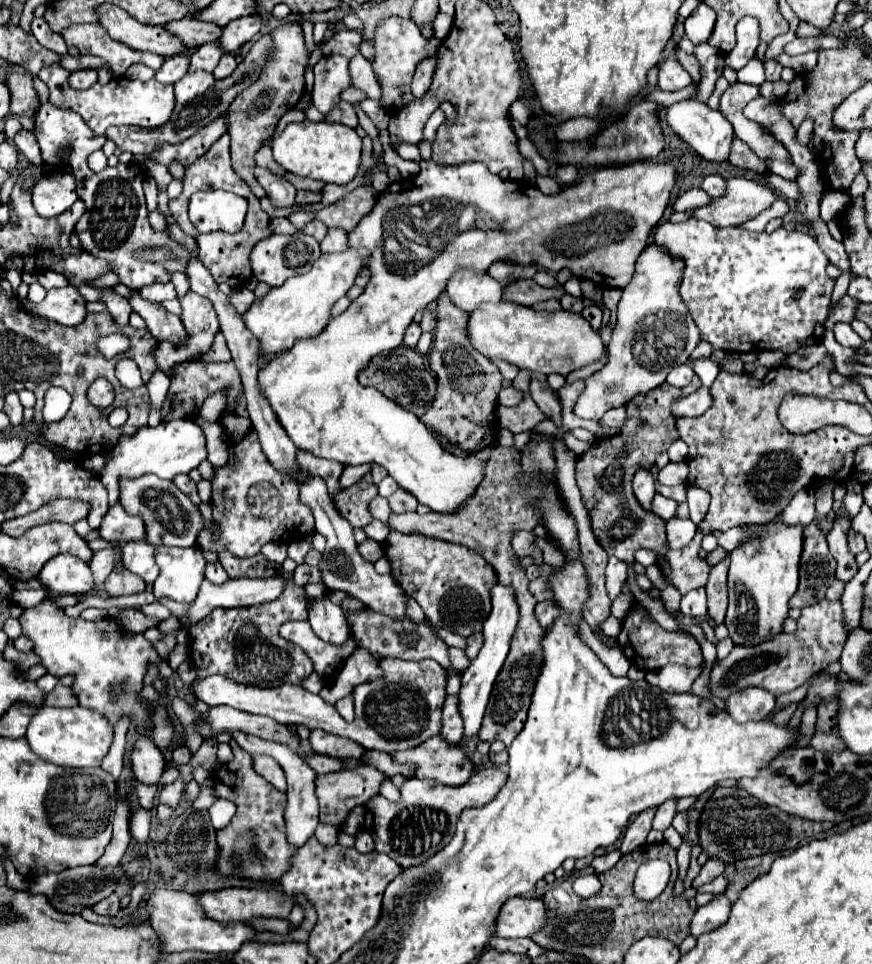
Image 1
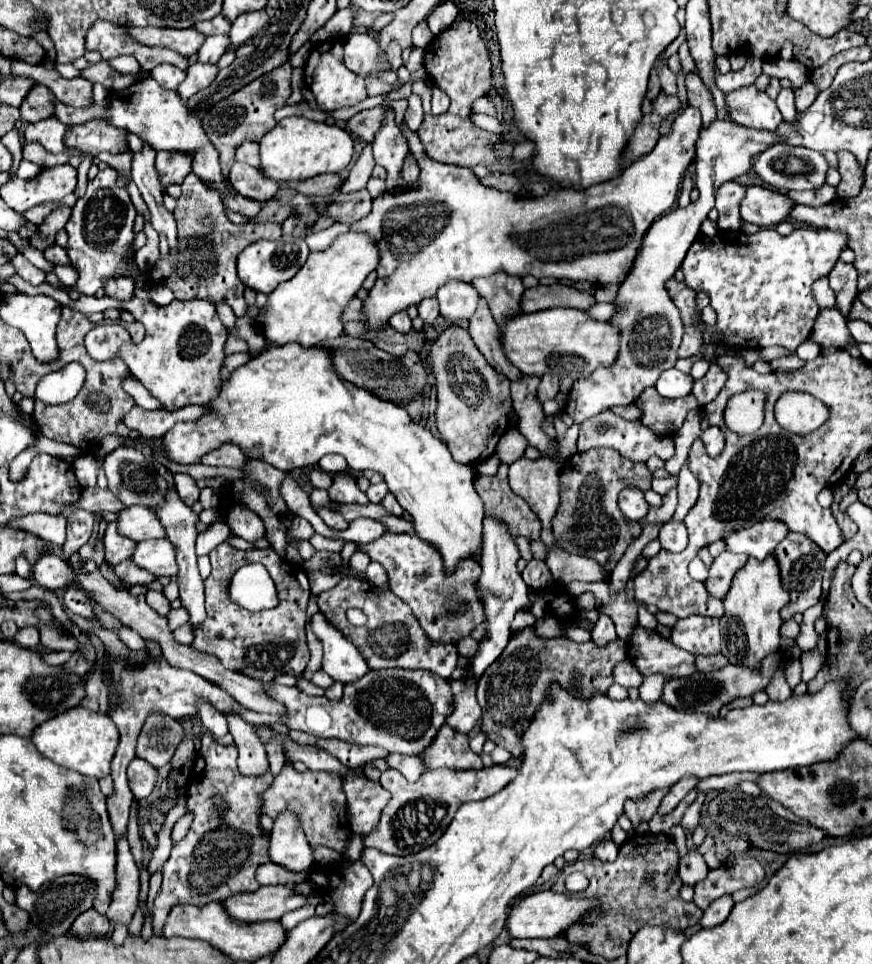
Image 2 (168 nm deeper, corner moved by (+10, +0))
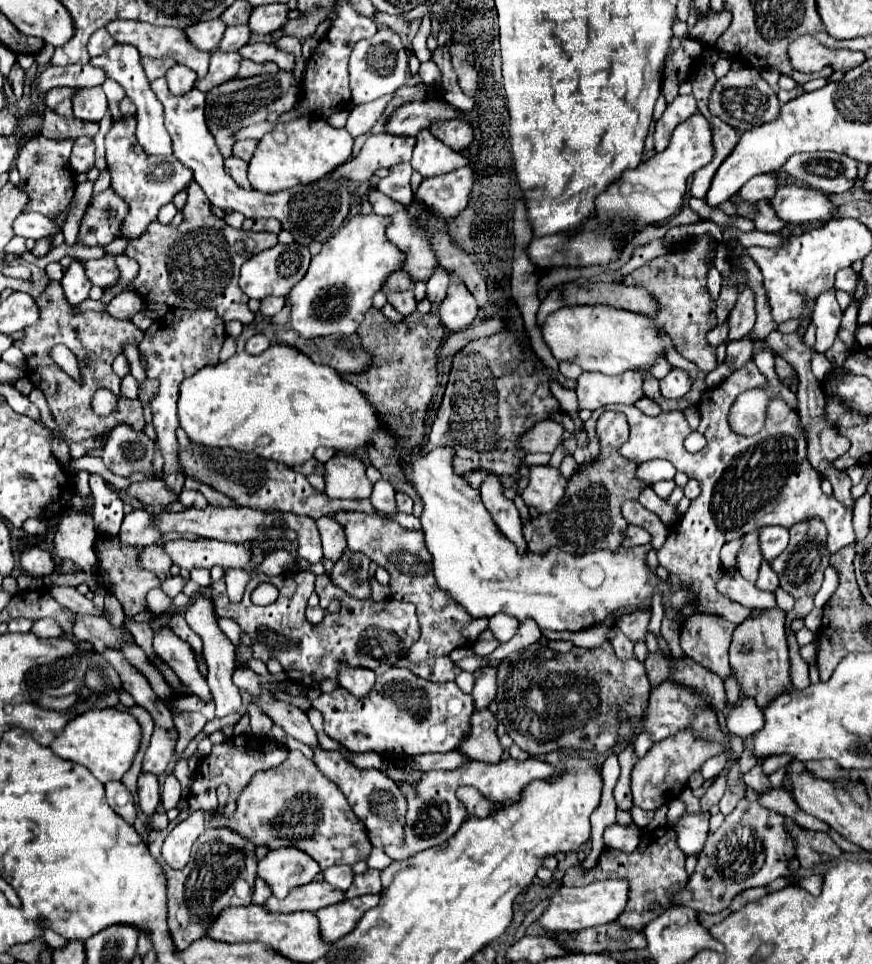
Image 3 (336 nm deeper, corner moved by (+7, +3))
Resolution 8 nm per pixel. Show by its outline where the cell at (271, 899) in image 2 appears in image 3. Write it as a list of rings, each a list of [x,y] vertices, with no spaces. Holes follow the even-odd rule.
[[[311,882],[305,886],[299,886],[297,890],[293,890],[285,900],[277,900],[277,898],[269,898],[265,908],[273,910],[273,912],[297,912],[297,910],[321,910],[323,906],[329,904],[337,904],[345,900],[345,892],[339,888],[333,888],[327,882]]]

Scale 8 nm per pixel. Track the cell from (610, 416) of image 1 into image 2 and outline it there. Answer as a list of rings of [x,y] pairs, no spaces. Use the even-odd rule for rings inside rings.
[[[622,405],[622,407],[614,407],[614,409],[610,409],[610,411],[612,411],[612,413],[618,413],[622,419],[628,419],[628,421],[640,417],[640,409],[638,409],[636,405]]]

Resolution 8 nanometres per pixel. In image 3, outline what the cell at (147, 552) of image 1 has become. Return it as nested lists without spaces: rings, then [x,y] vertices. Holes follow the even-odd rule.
[[[175,540],[165,544],[167,554],[179,568],[245,568],[251,562],[253,550],[243,544],[229,544],[219,540]]]

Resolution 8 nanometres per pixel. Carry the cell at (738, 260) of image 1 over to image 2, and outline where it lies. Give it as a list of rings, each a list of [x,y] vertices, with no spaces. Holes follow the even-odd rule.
[[[760,229],[756,235],[748,235],[744,237],[742,231],[734,231],[734,233],[726,233],[726,231],[718,231],[712,239],[708,235],[702,235],[696,237],[694,245],[688,249],[686,253],[686,259],[682,263],[682,273],[684,273],[684,283],[694,289],[694,291],[704,291],[708,293],[710,297],[710,307],[716,311],[716,331],[724,335],[726,343],[732,345],[734,349],[760,349],[760,347],[784,347],[788,351],[796,351],[796,347],[806,341],[810,337],[810,329],[816,321],[816,315],[818,315],[818,305],[812,297],[812,283],[818,279],[818,277],[824,277],[830,273],[830,269],[834,267],[834,263],[838,261],[838,255],[840,251],[846,247],[846,235],[842,233],[836,233],[836,231],[828,231],[828,229],[794,229],[790,235],[780,235],[776,229]]]

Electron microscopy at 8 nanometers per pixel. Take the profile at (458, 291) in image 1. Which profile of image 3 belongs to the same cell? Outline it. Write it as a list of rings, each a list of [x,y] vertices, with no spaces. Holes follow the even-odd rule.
[[[463,284],[449,286],[447,296],[439,306],[441,322],[451,332],[465,330],[469,324],[473,324],[477,318],[477,312],[479,312],[479,306],[477,306],[473,294]]]

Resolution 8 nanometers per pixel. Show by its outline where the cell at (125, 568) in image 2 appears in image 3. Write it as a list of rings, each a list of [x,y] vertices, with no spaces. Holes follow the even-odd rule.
[[[153,544],[153,546],[147,546],[143,552],[141,552],[141,566],[145,570],[151,570],[155,574],[167,574],[169,568],[171,568],[171,562],[169,562],[169,554],[165,554],[165,550],[161,550],[159,544]]]

